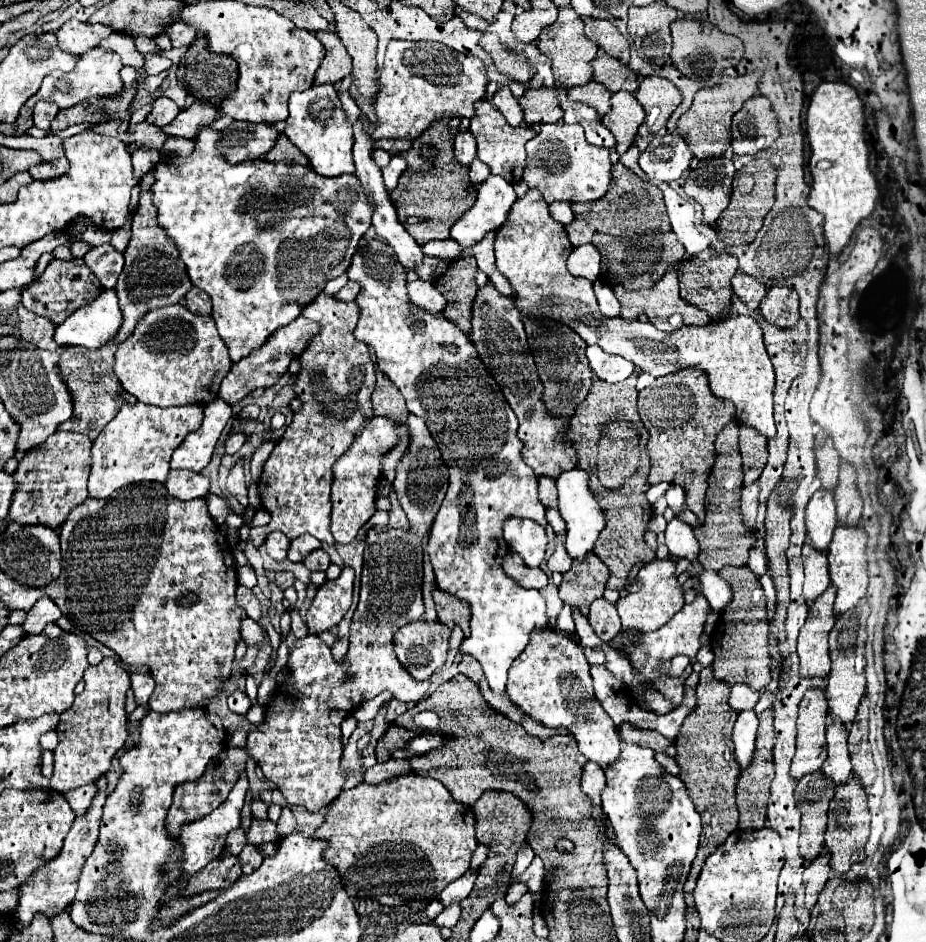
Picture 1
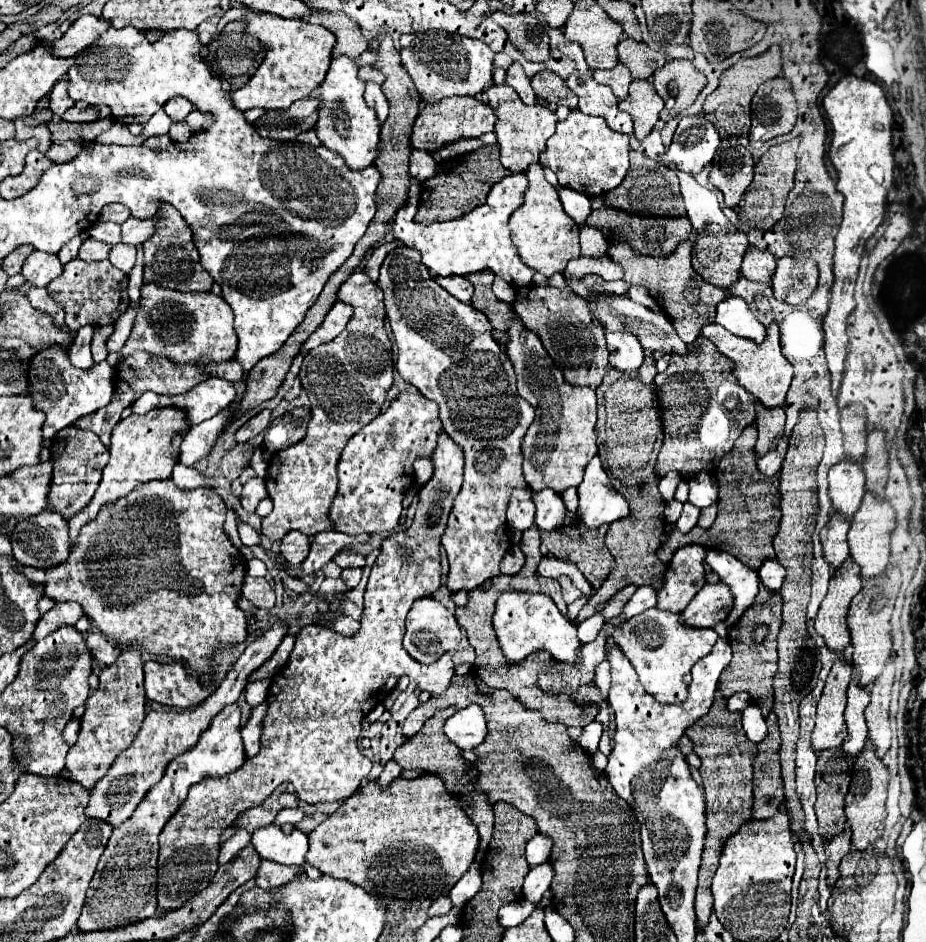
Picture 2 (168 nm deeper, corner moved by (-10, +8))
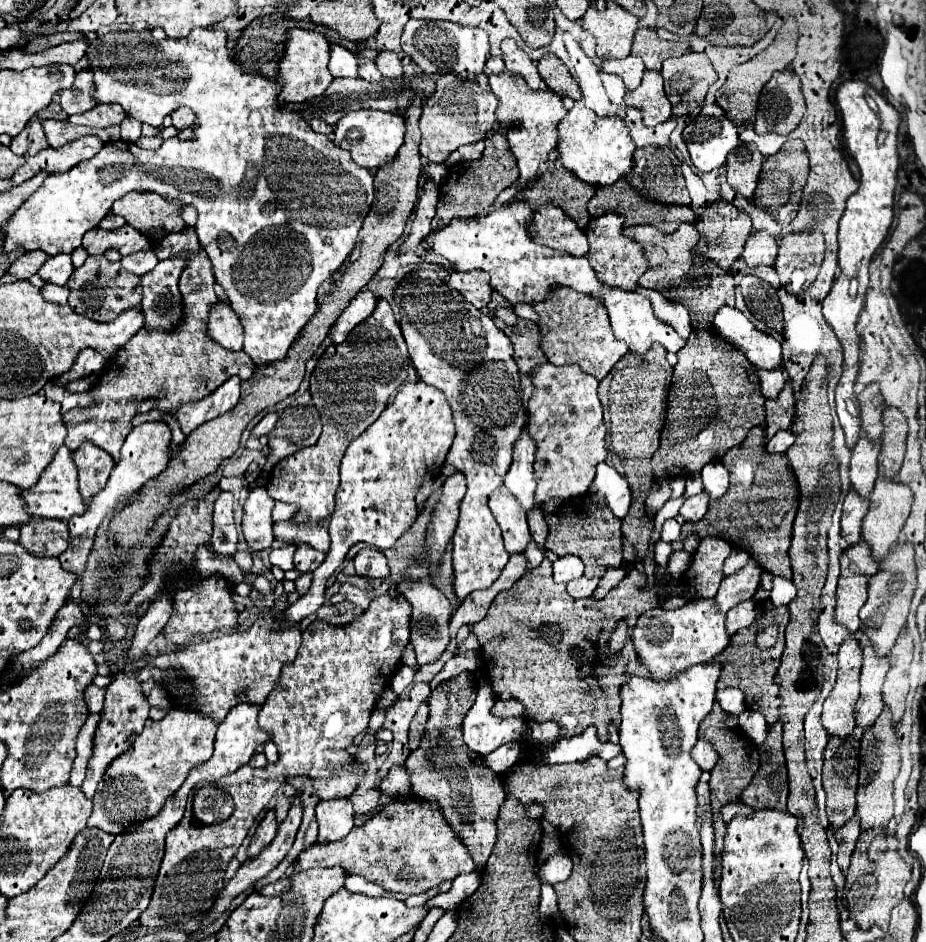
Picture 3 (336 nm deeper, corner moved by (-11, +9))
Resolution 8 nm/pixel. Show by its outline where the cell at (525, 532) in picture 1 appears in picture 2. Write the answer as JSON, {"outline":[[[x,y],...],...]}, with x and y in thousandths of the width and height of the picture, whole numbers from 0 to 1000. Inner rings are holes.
{"outline":[[[556,521],[552,525],[548,540],[548,557],[560,566],[578,557],[578,536],[571,521]]]}

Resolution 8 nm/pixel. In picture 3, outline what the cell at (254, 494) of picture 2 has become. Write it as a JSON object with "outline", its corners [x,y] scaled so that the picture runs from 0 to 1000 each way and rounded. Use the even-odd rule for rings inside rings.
{"outline":[[[276,516],[272,518],[266,535],[263,535],[263,552],[261,552],[261,563],[263,571],[274,586],[292,584],[296,575],[294,567],[294,541],[296,541],[296,531],[289,527],[287,518]]]}

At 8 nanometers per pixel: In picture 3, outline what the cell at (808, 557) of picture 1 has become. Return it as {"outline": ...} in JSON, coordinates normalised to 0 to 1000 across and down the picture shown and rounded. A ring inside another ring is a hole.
{"outline":[[[922,520],[916,522],[911,529],[911,544],[909,544],[909,565],[916,577],[924,577],[931,571],[931,552],[940,539],[940,531],[927,527]]]}

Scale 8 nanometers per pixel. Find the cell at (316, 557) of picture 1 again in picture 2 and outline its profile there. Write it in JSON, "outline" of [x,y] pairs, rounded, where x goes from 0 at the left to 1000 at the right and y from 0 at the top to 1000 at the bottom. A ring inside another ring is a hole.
{"outline":[[[366,585],[360,596],[366,600],[366,602],[392,602],[394,596],[392,596],[392,589],[386,589],[386,587],[379,587],[379,585]]]}

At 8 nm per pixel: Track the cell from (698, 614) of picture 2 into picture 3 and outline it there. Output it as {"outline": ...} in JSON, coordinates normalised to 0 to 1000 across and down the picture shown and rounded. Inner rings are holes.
{"outline":[[[810,592],[810,597],[801,605],[797,605],[790,611],[784,611],[780,616],[778,628],[771,635],[775,639],[778,650],[786,650],[795,641],[810,637],[821,620],[821,609],[823,609],[821,599],[814,592]]]}

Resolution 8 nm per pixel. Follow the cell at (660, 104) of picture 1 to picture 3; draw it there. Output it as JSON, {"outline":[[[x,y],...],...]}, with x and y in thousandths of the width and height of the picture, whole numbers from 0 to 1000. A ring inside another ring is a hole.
{"outline":[[[741,55],[732,62],[717,64],[715,83],[728,123],[741,123],[760,108],[762,98],[773,87],[775,79],[762,57]]]}

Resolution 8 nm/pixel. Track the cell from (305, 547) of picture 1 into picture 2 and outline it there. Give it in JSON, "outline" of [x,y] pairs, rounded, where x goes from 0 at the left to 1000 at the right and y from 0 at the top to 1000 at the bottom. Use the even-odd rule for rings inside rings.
{"outline":[[[344,564],[336,570],[336,583],[332,593],[325,598],[327,608],[329,610],[338,610],[340,606],[344,606],[353,596],[357,596],[357,591],[368,585],[373,579],[379,576],[396,576],[401,572],[401,568],[391,567],[388,570],[377,570],[370,568],[366,564]]]}

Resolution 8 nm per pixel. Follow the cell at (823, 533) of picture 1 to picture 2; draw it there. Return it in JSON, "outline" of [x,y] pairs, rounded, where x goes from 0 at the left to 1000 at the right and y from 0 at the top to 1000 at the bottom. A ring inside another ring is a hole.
{"outline":[[[919,489],[904,492],[895,500],[895,530],[897,530],[900,542],[904,542],[915,553],[919,553],[934,523],[932,515],[934,515],[932,502],[925,492],[919,492]]]}

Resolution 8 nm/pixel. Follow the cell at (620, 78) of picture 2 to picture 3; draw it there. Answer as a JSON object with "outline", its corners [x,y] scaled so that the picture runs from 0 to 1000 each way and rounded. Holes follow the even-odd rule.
{"outline":[[[683,57],[672,62],[672,64],[657,64],[657,66],[650,68],[650,72],[652,72],[652,76],[670,81],[678,96],[689,93],[691,87],[693,87],[693,79],[698,76],[695,66],[689,59],[683,59]]]}

